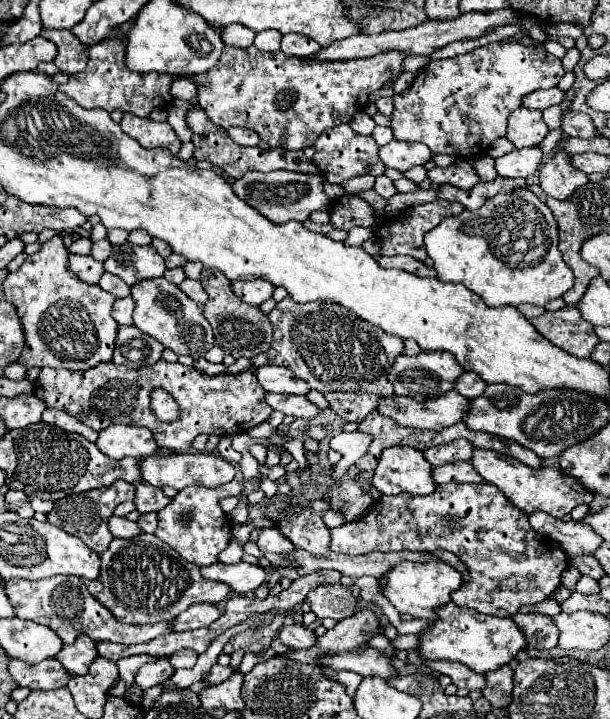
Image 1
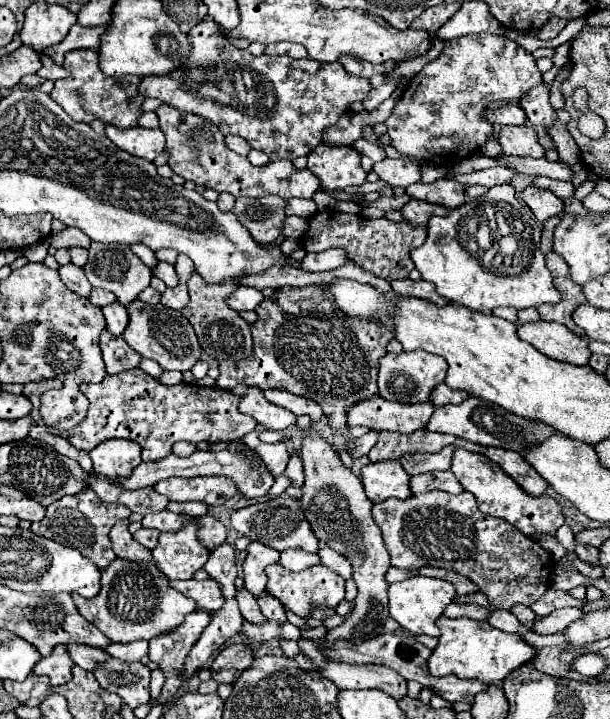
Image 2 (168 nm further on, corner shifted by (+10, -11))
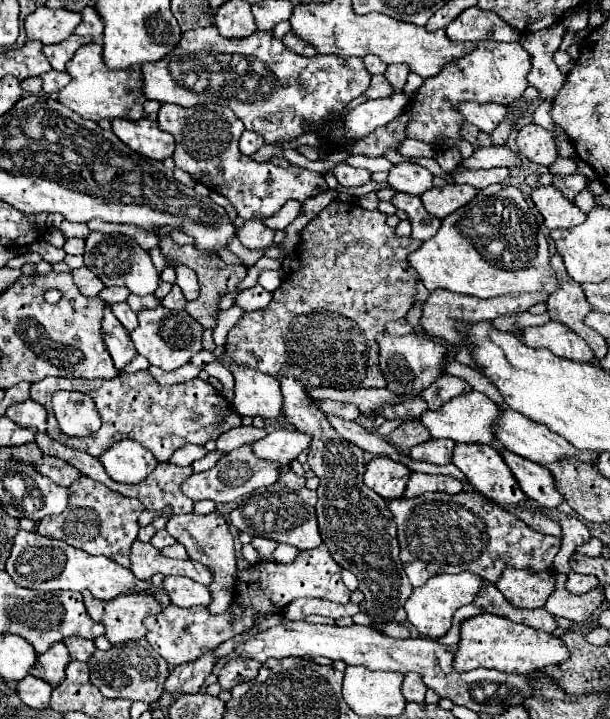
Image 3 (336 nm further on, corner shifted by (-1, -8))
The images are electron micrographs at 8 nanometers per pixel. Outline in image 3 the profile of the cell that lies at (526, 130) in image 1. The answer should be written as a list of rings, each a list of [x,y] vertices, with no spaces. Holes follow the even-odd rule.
[[[527,124],[517,132],[517,146],[529,162],[535,162],[539,166],[549,168],[557,160],[553,134],[537,124]]]

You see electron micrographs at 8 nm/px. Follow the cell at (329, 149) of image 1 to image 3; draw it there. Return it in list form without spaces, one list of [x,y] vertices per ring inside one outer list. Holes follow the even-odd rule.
[[[341,162],[333,168],[335,172],[335,178],[341,186],[345,188],[351,188],[351,186],[363,186],[371,180],[371,172],[369,170],[361,170],[361,168],[351,168],[349,164]]]

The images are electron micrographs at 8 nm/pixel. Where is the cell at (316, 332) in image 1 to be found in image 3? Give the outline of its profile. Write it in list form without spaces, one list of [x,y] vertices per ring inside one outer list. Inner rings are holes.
[[[333,200],[301,232],[301,242],[297,244],[301,266],[281,282],[267,308],[239,318],[227,336],[225,354],[263,374],[291,376],[305,388],[387,388],[379,370],[375,338],[377,334],[383,334],[387,322],[403,320],[413,306],[417,280],[407,264],[407,256],[415,252],[421,242],[397,238],[393,234],[395,230],[389,228],[385,220],[387,214],[379,210],[365,210],[359,204]]]

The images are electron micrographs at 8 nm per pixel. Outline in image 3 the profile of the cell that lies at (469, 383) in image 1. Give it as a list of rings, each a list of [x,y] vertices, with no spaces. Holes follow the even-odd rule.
[[[443,374],[429,388],[423,390],[421,398],[427,402],[429,410],[437,410],[447,400],[451,400],[451,398],[455,398],[459,394],[467,394],[467,392],[471,392],[471,386],[465,380],[449,376],[449,374]]]

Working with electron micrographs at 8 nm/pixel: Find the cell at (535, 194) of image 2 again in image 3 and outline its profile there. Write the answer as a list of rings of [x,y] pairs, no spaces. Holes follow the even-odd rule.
[[[555,186],[537,188],[531,194],[531,200],[543,216],[543,224],[549,230],[579,226],[587,220],[587,214],[581,212],[571,200],[567,200]]]

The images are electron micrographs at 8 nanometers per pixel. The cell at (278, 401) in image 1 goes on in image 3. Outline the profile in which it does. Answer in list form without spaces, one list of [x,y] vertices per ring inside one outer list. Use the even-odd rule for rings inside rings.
[[[225,354],[219,356],[219,362],[233,374],[235,378],[235,400],[233,408],[241,416],[263,416],[263,418],[279,418],[281,412],[281,392],[279,382],[273,376],[247,368],[245,364],[235,364]]]

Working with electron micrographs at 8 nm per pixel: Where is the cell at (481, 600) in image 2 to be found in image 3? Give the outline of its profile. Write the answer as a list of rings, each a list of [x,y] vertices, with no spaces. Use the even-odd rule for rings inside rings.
[[[509,566],[495,586],[515,608],[539,608],[555,590],[555,574],[555,570],[535,572]]]

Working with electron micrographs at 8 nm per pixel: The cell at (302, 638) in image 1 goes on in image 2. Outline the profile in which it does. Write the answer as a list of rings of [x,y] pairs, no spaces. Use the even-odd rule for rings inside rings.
[[[298,653],[294,661],[300,665],[300,669],[316,671],[322,677],[330,679],[338,689],[380,689],[396,701],[406,695],[406,681],[388,667],[352,665],[334,659],[324,659],[324,665],[318,667],[310,657],[302,653]]]

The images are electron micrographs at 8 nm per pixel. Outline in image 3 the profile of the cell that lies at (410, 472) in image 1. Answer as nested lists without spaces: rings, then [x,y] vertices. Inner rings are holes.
[[[375,456],[371,462],[367,462],[363,480],[379,496],[383,496],[385,500],[393,500],[403,496],[409,476],[411,470],[403,468],[399,462],[387,460],[385,456]]]

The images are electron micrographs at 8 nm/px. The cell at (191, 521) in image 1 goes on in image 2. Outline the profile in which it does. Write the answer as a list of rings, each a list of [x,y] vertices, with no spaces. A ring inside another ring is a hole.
[[[186,515],[180,531],[160,533],[158,545],[152,549],[156,567],[168,579],[192,579],[206,565],[208,555],[208,549],[198,539],[198,523],[192,515]]]

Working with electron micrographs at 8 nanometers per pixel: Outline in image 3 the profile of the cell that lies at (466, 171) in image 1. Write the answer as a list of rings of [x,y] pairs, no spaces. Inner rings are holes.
[[[445,184],[443,188],[431,188],[421,196],[425,210],[435,218],[445,218],[471,202],[475,198],[475,188],[469,184]]]

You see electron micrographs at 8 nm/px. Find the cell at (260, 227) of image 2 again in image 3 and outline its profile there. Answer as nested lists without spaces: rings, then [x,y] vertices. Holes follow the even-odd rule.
[[[249,220],[245,226],[239,230],[239,240],[245,248],[249,250],[265,250],[273,246],[273,230],[261,224],[259,220]]]

